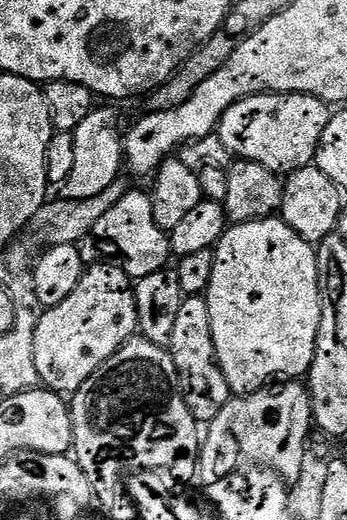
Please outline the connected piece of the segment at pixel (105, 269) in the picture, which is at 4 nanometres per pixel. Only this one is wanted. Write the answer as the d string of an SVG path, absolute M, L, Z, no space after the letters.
M96 261L93 267L91 264L85 270L82 281L78 281L74 293L70 293L62 305L47 308L38 321L33 337L33 355L41 384L49 391L75 393L103 363L110 361L110 357L114 357L118 349L122 349L122 345L137 334L139 325L134 280L114 263Z

